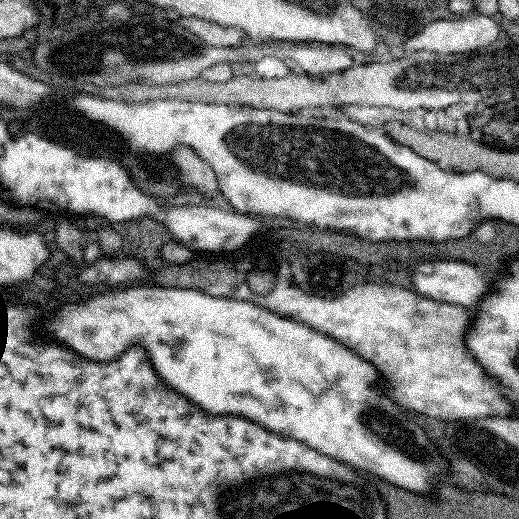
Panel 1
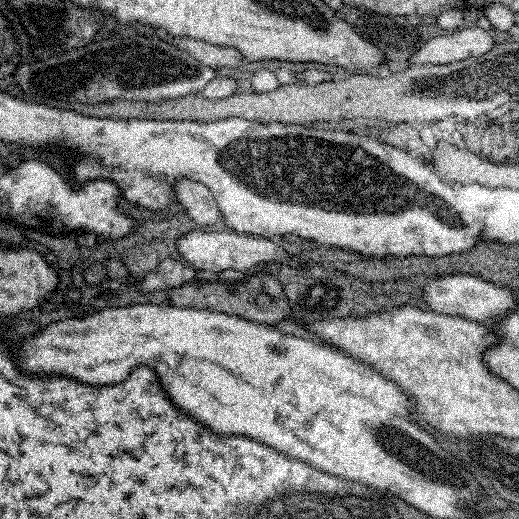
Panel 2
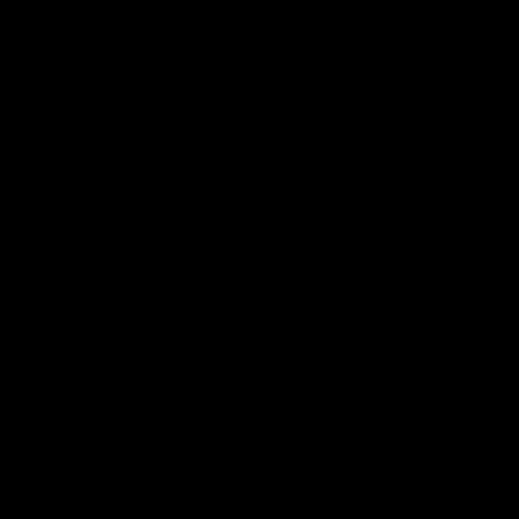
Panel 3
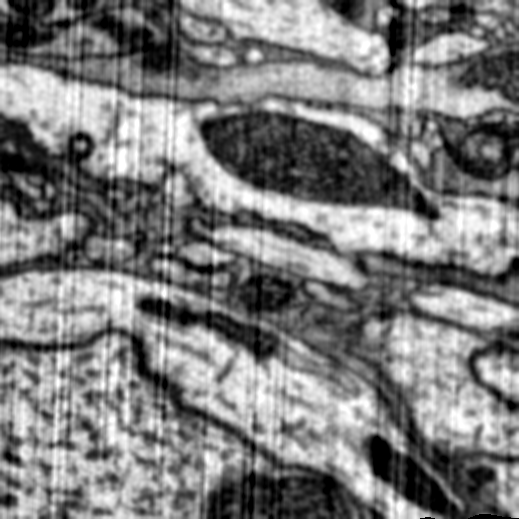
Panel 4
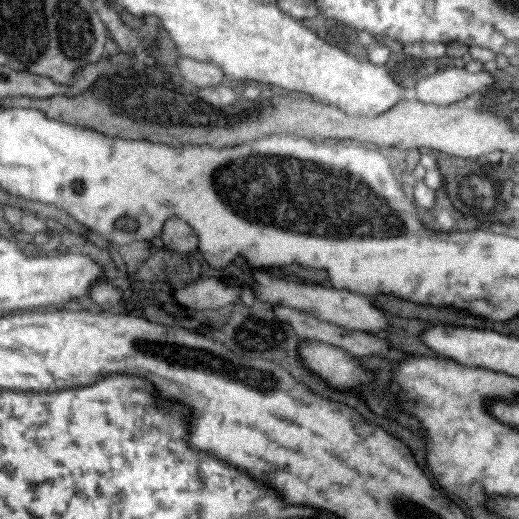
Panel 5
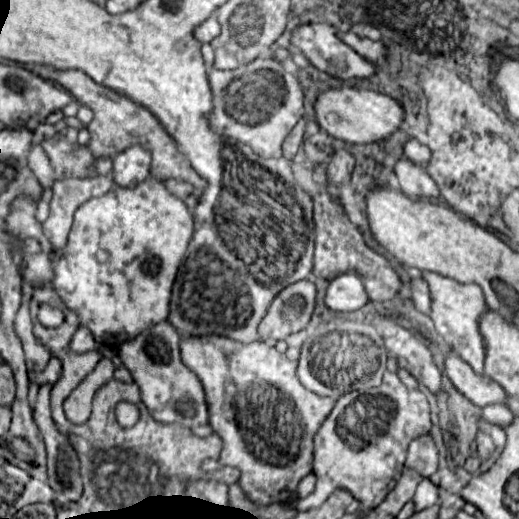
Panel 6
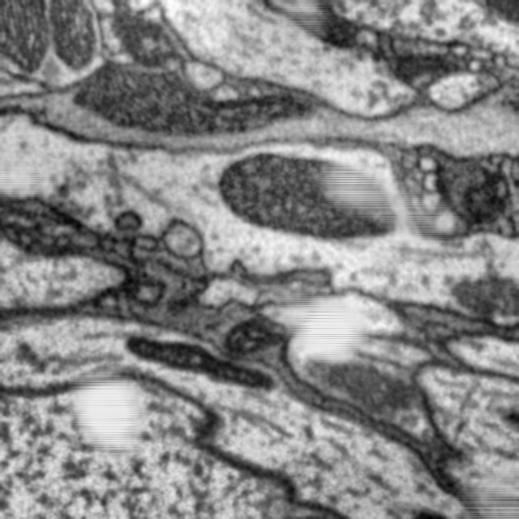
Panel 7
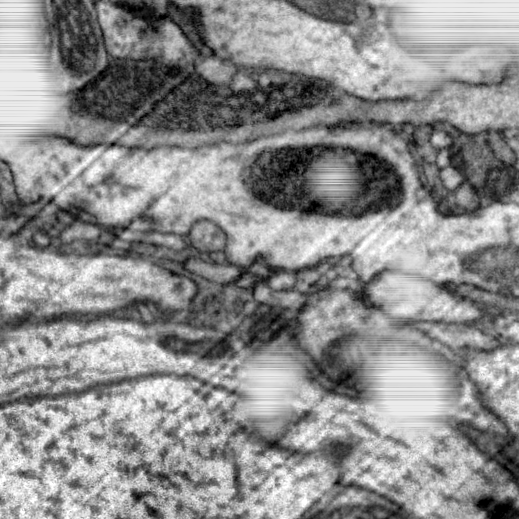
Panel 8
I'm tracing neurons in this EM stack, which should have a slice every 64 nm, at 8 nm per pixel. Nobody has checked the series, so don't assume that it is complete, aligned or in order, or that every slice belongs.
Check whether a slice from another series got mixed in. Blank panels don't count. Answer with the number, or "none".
6

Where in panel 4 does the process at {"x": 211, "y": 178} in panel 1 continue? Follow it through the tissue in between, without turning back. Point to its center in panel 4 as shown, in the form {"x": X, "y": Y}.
{"x": 178, "y": 192}

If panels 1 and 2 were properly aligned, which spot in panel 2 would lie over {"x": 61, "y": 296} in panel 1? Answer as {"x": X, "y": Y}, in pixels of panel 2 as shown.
{"x": 61, "y": 319}

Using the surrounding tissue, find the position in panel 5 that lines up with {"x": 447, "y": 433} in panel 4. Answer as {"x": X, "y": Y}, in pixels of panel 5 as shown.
{"x": 450, "y": 468}

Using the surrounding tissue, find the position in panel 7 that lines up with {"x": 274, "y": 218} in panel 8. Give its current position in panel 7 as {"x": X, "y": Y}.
{"x": 255, "y": 230}

